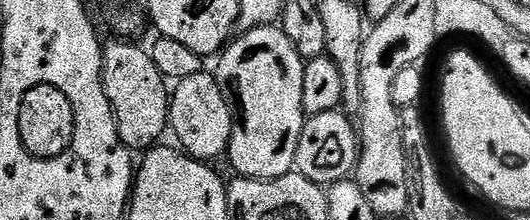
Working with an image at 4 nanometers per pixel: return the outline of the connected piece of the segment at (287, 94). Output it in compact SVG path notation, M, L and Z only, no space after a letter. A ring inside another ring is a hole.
M277 25L247 29L230 40L221 50L215 64L217 82L225 100L229 102L229 108L233 110L233 130L227 150L227 158L229 157L230 163L233 164L232 172L242 177L264 181L279 179L294 172L299 135L303 135L303 127L307 120L303 107L305 62L301 60L299 51L295 51L295 43L291 43L291 39L287 39L287 35Z

